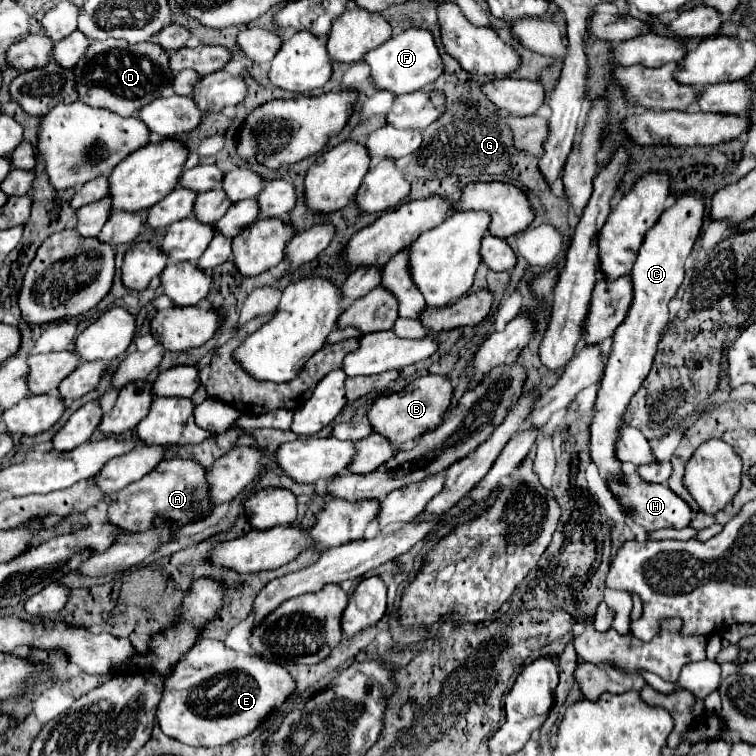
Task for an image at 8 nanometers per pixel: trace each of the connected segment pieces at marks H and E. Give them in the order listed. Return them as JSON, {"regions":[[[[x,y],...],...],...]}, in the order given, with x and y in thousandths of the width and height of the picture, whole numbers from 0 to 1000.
{"regions":[[[[835,627],[835,630],[827,630],[824,640],[808,638],[808,648],[819,659],[819,664],[824,664],[829,683],[835,683],[837,690],[853,696],[858,704],[874,701],[874,698],[906,698],[914,690],[914,672],[896,653],[890,653],[885,643],[877,643],[877,640],[861,643],[848,638],[843,627]]],[[[269,844],[218,899],[218,915],[208,937],[210,960],[216,971],[250,987],[298,987],[340,966],[361,939],[382,926],[390,907],[374,881],[300,857],[290,847]]]]}

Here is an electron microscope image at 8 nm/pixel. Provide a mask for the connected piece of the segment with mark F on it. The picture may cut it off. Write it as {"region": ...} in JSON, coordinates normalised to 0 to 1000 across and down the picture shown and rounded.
{"region":[[[541,37],[530,45],[522,45],[517,53],[504,58],[501,63],[491,66],[480,77],[491,87],[491,103],[504,119],[517,119],[522,124],[538,124],[560,119],[562,114],[573,111],[589,93],[583,71],[578,66],[575,50],[562,37]]]}

